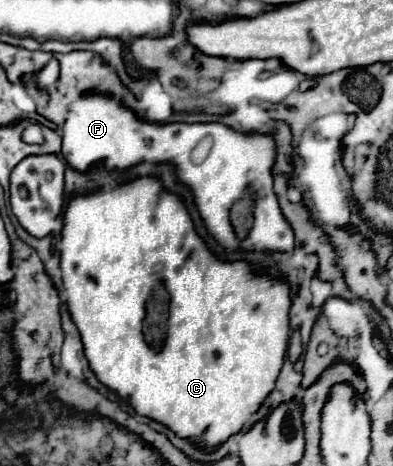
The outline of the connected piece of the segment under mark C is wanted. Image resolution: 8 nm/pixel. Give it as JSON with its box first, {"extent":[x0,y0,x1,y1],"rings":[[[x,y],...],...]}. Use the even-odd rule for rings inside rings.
{"extent":[59,177,291,449],"rings":[[[139,177],[129,183],[101,187],[89,195],[73,195],[63,215],[59,253],[61,253],[61,271],[63,271],[65,293],[67,293],[67,305],[81,333],[89,367],[93,369],[93,373],[103,385],[117,391],[119,395],[129,395],[129,403],[139,415],[151,417],[167,425],[179,437],[197,441],[205,449],[215,449],[219,443],[227,441],[229,435],[237,433],[251,419],[251,415],[259,409],[261,401],[273,389],[275,377],[279,375],[279,369],[283,365],[283,357],[287,351],[289,309],[291,309],[287,281],[273,279],[271,275],[255,273],[251,263],[247,261],[233,261],[233,263],[219,261],[209,251],[205,241],[197,235],[183,199],[171,191],[165,191],[163,183],[157,177]]]}

